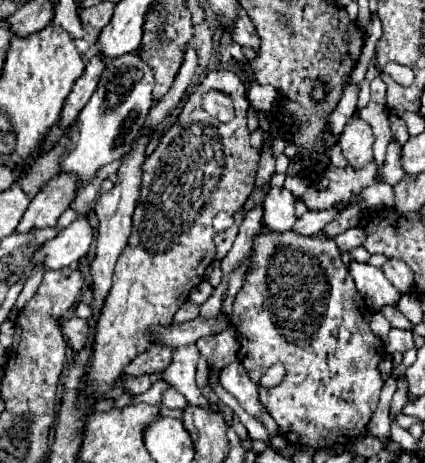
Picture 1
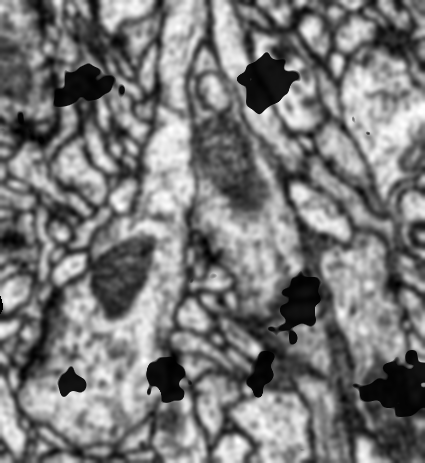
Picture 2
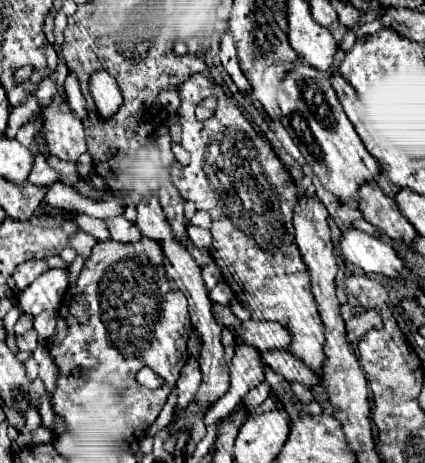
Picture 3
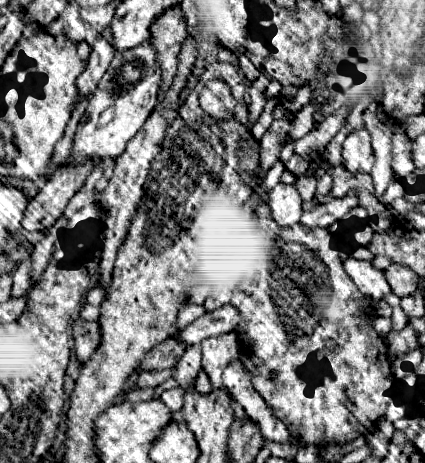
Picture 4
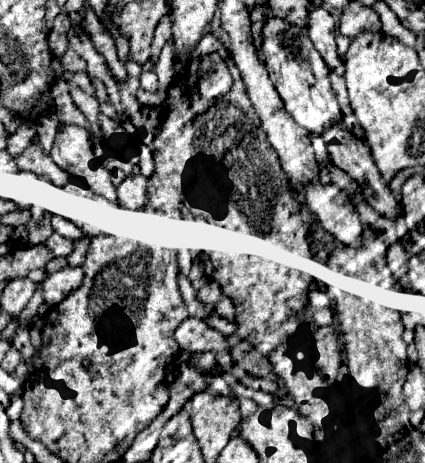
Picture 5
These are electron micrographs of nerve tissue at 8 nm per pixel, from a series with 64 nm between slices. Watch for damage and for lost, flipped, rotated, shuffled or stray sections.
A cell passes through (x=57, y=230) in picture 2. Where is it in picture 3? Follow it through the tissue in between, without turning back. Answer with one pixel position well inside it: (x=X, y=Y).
(x=82, y=243)

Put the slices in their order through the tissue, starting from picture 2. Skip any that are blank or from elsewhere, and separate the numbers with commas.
2, 5, 4, 1, 3

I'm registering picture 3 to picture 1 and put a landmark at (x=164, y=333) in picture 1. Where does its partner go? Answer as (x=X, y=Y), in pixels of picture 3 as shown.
(x=260, y=333)

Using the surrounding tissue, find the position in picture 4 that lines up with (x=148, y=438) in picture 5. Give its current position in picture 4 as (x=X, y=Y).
(x=272, y=422)

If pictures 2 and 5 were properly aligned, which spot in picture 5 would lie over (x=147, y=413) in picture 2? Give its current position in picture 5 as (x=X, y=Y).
(x=143, y=429)

